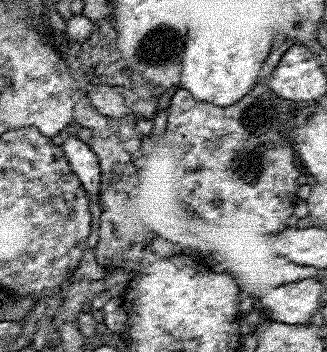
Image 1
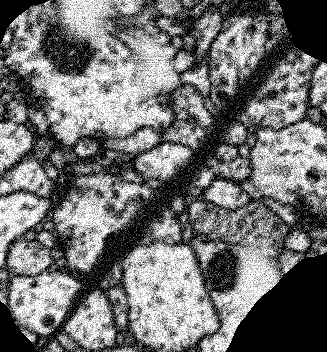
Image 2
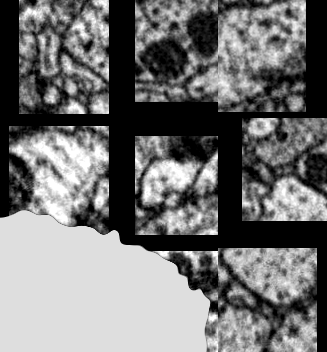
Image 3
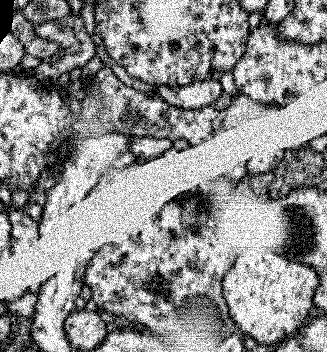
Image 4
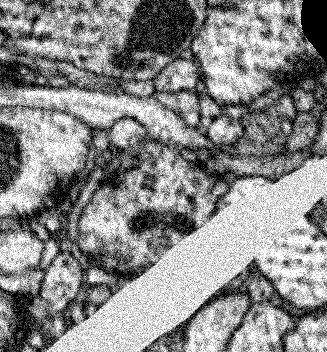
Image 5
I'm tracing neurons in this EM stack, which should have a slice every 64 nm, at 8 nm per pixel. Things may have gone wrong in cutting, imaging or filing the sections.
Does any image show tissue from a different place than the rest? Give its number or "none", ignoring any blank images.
none

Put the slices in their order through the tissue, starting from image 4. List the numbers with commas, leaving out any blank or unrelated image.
4, 1, 2, 3, 5

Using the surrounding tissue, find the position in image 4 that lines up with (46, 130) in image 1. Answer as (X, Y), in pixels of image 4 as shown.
(239, 67)

